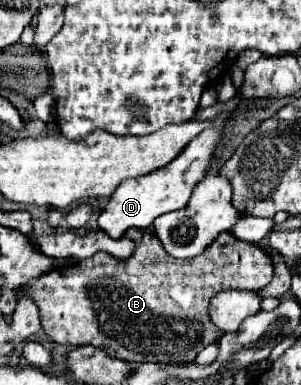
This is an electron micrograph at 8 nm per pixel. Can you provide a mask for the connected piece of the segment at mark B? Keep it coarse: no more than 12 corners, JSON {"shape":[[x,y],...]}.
{"shape":[[149,230],[17,290],[57,344],[193,362],[209,300],[273,262],[223,232],[177,260]]}

